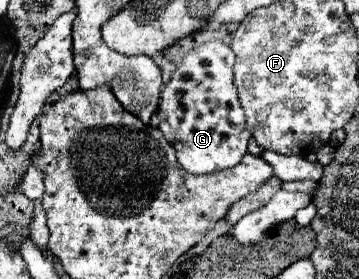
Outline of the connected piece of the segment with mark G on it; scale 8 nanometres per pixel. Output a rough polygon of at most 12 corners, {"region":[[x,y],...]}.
{"region":[[219,40],[161,92],[159,130],[191,174],[233,168],[251,132]]}

